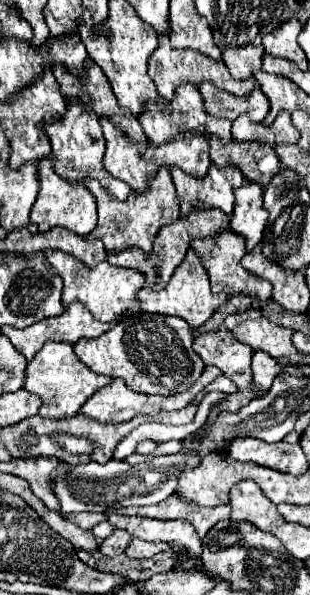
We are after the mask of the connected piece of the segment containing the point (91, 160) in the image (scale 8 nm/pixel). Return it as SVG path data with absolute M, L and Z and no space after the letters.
M71 100L67 104L67 114L61 122L55 122L55 124L49 124L45 128L49 140L51 140L51 164L53 164L53 170L63 178L67 180L69 184L79 184L79 182L85 182L87 178L95 178L99 180L99 184L111 192L111 196L115 196L117 200L127 200L127 196L131 194L131 188L129 184L123 184L123 180L119 178L113 178L105 168L103 168L103 152L105 152L105 138L103 138L103 132L101 132L101 124L99 124L99 118L91 112L91 108L83 106L79 100Z

